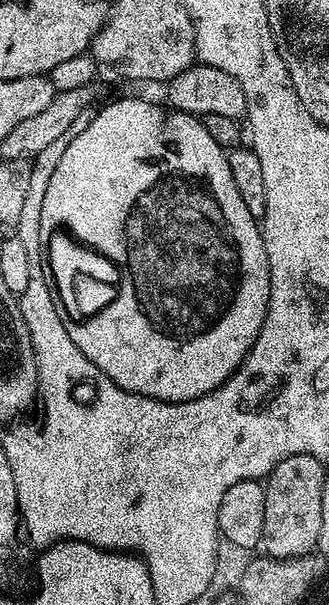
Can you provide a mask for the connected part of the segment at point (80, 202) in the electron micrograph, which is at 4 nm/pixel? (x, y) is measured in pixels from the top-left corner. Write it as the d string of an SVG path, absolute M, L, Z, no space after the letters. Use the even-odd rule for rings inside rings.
M120 98L117 102L102 107L82 126L67 139L68 147L61 152L60 159L44 186L44 195L40 198L40 210L44 213L44 219L40 222L42 235L49 236L60 226L60 218L68 218L68 206L72 206L72 202L76 202L76 206L100 206L100 210L124 210L124 222L128 222L128 254L136 254L136 258L124 258L124 294L118 294L120 302L112 302L112 310L103 309L99 317L86 324L70 321L64 326L66 332L70 332L70 340L74 340L76 347L99 370L110 376L114 384L132 394L141 394L164 402L190 401L202 397L203 394L218 389L239 367L254 344L266 316L267 300L270 296L270 268L257 215L247 208L237 185L234 184L225 147L219 146L214 136L206 132L203 121L197 115L184 114L171 108L163 110L162 107L155 106L152 102L143 102L140 98Z

